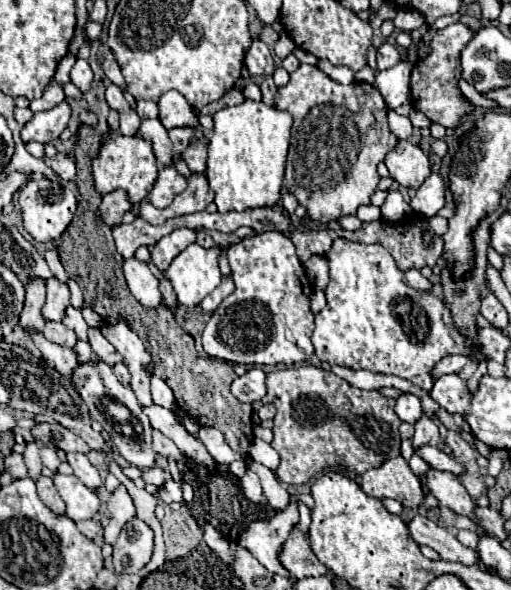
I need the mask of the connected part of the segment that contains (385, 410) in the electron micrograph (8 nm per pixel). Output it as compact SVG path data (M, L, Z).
M301 364L301 366L281 366L267 374L267 394L271 394L277 406L275 414L275 426L273 426L273 442L271 446L279 452L281 464L277 468L277 478L285 484L303 484L311 480L315 474L337 468L343 468L345 472L363 474L369 468L381 466L385 460L399 456L399 416L395 414L395 400L381 396L377 390L359 390L353 388L347 380L339 378L333 372L325 372L321 368L315 368L313 364Z

